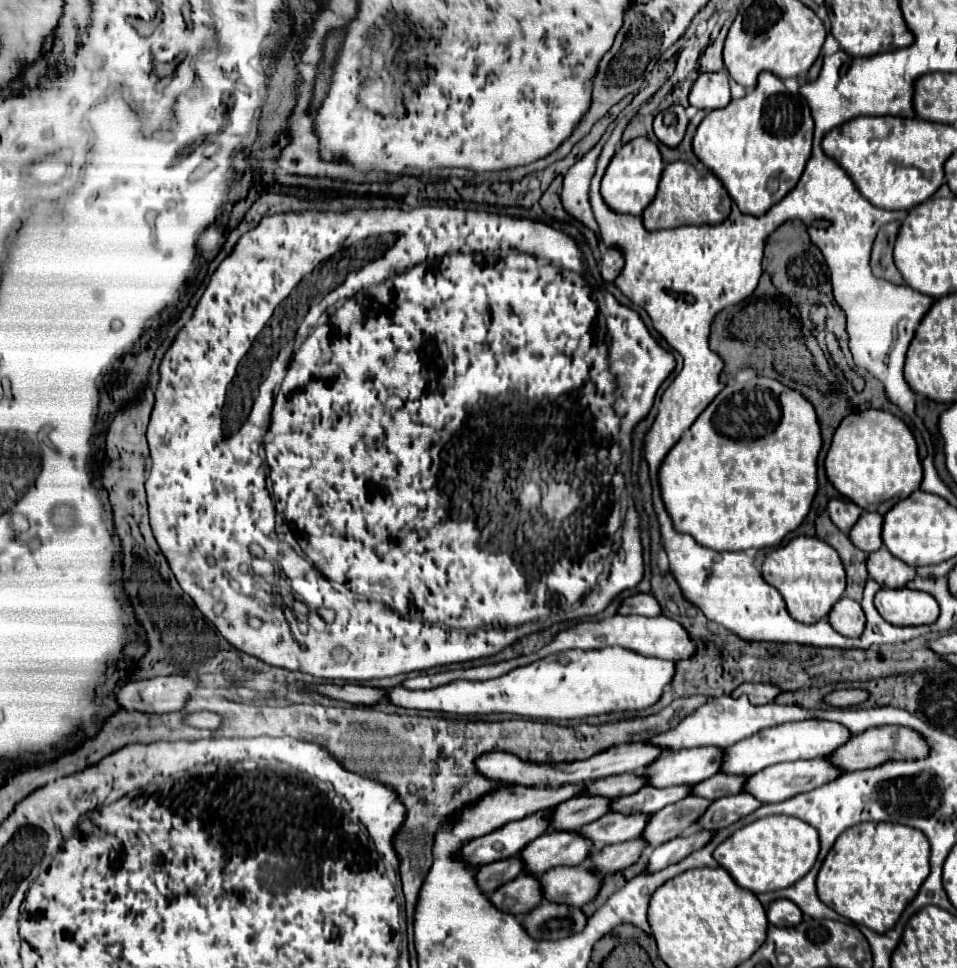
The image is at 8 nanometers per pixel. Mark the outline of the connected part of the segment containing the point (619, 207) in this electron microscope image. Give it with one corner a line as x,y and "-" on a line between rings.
648,137
632,139
630,143
622,145
620,151
612,157
604,179
602,179
602,197
606,199
608,207
614,207
614,211
622,211
628,215
642,215
642,211
652,203
658,183
664,171
664,161
658,145
650,141

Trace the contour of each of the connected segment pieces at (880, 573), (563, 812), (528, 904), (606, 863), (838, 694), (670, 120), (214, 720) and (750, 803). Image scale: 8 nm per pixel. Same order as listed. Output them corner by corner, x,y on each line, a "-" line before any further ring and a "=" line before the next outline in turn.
886,547
868,557
868,573
880,587
904,587
916,577
916,569
894,557
=
580,795
576,799
568,799
566,803
554,807
554,829
578,831
610,811
612,811
612,799
602,795
592,795
592,797
=
520,873
514,881
502,885
490,895
490,901
506,913
526,915
542,901
542,885
536,875
=
638,837
638,839
630,839
626,843
606,845
602,849
596,849
590,855
590,859
596,865
596,871
600,875
606,875
606,873
612,873
612,871
618,871
618,869
626,869
632,863
636,863
646,847
650,847
650,843
646,839
642,839
642,837
=
838,689
826,695
824,701
830,703
832,707
854,707
854,705
862,705
868,697
870,693
864,689
=
672,105
666,111
660,111
660,115
656,115
654,133
664,145
676,147
684,139
688,121
690,119
686,115
686,109
682,105
=
202,711
202,713
190,713
186,717
186,723
192,727
204,727
204,729
218,729
218,723
222,723
222,715
212,713
212,711
=
750,793
722,797
710,805
706,815
698,823
704,829
722,829
722,827
728,827
728,825
736,823
738,819
754,813
760,807
762,807
762,803
758,803
758,799

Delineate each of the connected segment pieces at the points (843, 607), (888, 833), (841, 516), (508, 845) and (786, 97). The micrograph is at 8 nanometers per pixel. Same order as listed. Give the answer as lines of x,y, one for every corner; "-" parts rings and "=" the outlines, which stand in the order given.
842,597
830,611
830,625
844,637
860,637
866,625
866,615
858,603
=
860,823
846,829
826,855
816,879
820,901
856,925
866,925
876,933
890,931
902,911
914,899
930,875
930,843
918,829
898,823
=
832,499
828,503
828,513
832,523
840,529
840,531
850,531
854,527
854,523
858,521
858,517
862,515
862,509
852,503
852,501
842,501
842,499
=
542,809
524,819
510,821
504,827
494,829
490,835
482,835
478,839
468,841
462,847
460,857
470,865
486,865
500,859
516,857
528,843
532,843
538,835
544,835
550,829
552,809
=
762,73
754,91
750,91
742,99
730,101
722,109
710,111
704,117
694,135
694,153
706,167
710,167
710,171
714,171
714,175
722,181
742,213
762,215
782,197
786,197
786,193
790,193
800,181
812,155
812,135
814,119
806,99
802,95
788,93
780,77
772,73

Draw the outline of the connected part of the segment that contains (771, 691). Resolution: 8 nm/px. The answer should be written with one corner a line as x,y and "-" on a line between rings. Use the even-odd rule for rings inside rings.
742,683
732,693
732,697
740,697
742,693
748,695
750,703
764,705
764,703
772,703
782,693
782,689
778,685
772,685
772,683

